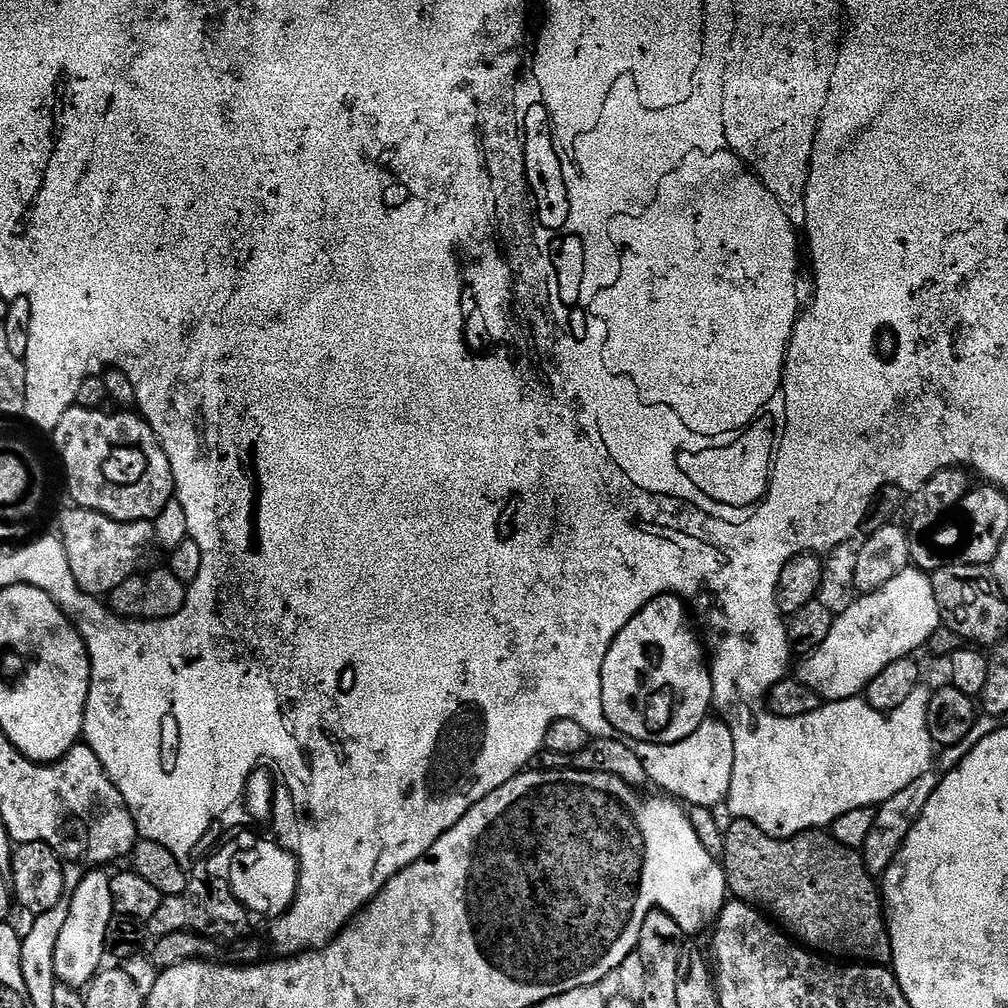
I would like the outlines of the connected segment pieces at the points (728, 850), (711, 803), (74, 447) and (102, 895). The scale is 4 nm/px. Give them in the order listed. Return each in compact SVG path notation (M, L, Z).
M733 819L731 823L724 828L722 867L728 879L729 893L735 899L763 910L789 937L817 953L844 962L877 966L887 965L891 961L892 947L882 892L877 881L866 870L863 855L857 849L842 846L842 842L824 830L802 832L789 840L779 840L749 820Z
M709 718L702 721L698 730L682 742L639 742L635 750L638 758L642 758L642 766L646 766L651 783L656 783L661 793L696 808L712 808L727 801L730 778L734 778L734 738L723 720Z
M74 407L67 409L64 422L60 424L57 436L60 450L68 463L72 488L76 490L76 498L84 502L84 508L101 512L111 520L150 520L155 521L158 514L174 498L176 483L170 462L160 445L160 439L143 416L132 410L108 410L108 418L104 418L104 410L99 415L92 414L92 408L80 412Z
M93 870L88 872L82 878L80 885L71 889L70 899L68 900L68 913L66 922L62 922L62 930L58 934L58 946L54 946L54 970L59 983L65 984L68 988L77 990L87 989L88 985L96 979L101 971L104 958L108 952L107 931L110 930L110 924L113 916L117 915L112 897L112 881L109 873L104 870Z

